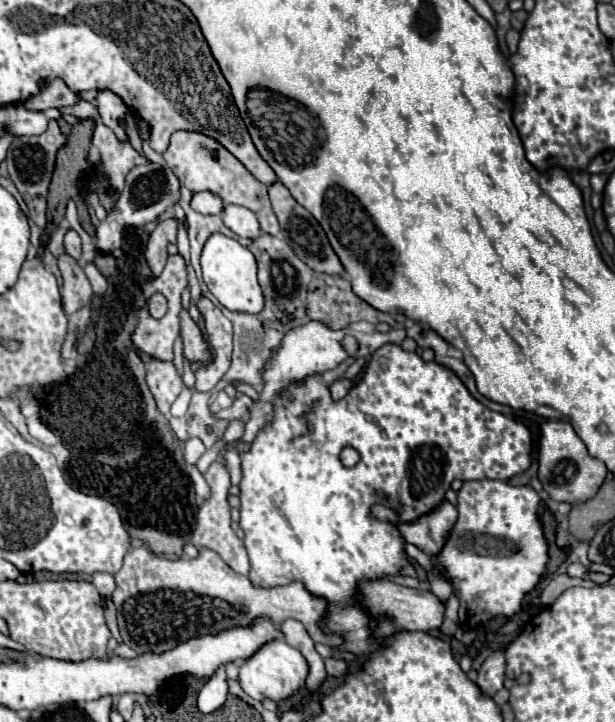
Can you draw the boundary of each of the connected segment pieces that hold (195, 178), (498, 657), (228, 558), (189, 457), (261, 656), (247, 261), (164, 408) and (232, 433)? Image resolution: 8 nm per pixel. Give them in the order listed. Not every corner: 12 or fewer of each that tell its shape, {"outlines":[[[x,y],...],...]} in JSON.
{"outlines":[[[175,132],[163,158],[191,192],[245,206],[279,234],[267,186],[199,132]],[[493,652],[477,680],[481,694],[493,698],[503,688],[505,654]],[[223,456],[205,476],[191,544],[249,574],[247,550],[231,528],[231,476]],[[189,438],[183,444],[187,464],[195,464],[205,444],[199,438]],[[285,640],[241,662],[239,684],[259,702],[305,686],[309,664]],[[213,234],[201,254],[209,292],[231,312],[259,314],[255,256]],[[151,358],[147,384],[163,414],[183,390],[173,362]],[[233,420],[223,434],[225,442],[243,438],[245,420]]]}

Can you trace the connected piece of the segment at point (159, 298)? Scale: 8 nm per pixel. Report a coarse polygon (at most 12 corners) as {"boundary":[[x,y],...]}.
{"boundary":[[161,292],[149,298],[149,314],[163,318],[167,314],[167,298]]}

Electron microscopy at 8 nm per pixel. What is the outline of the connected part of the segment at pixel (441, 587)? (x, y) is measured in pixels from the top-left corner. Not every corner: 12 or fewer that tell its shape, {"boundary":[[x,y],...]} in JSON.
{"boundary":[[433,578],[431,592],[441,604],[451,596],[451,584],[445,578]]}

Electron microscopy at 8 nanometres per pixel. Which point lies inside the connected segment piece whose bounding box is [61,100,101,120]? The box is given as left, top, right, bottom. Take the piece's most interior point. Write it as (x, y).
(82, 109)

